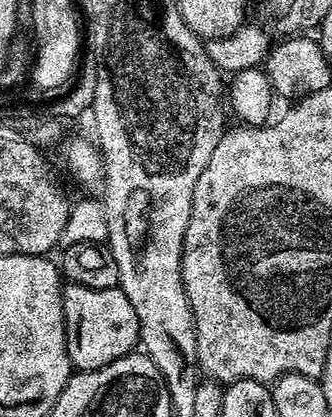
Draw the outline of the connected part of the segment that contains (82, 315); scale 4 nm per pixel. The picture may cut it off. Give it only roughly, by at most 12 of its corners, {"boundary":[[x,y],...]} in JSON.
{"boundary":[[64,285],[67,355],[105,368],[140,345],[118,286]]}

